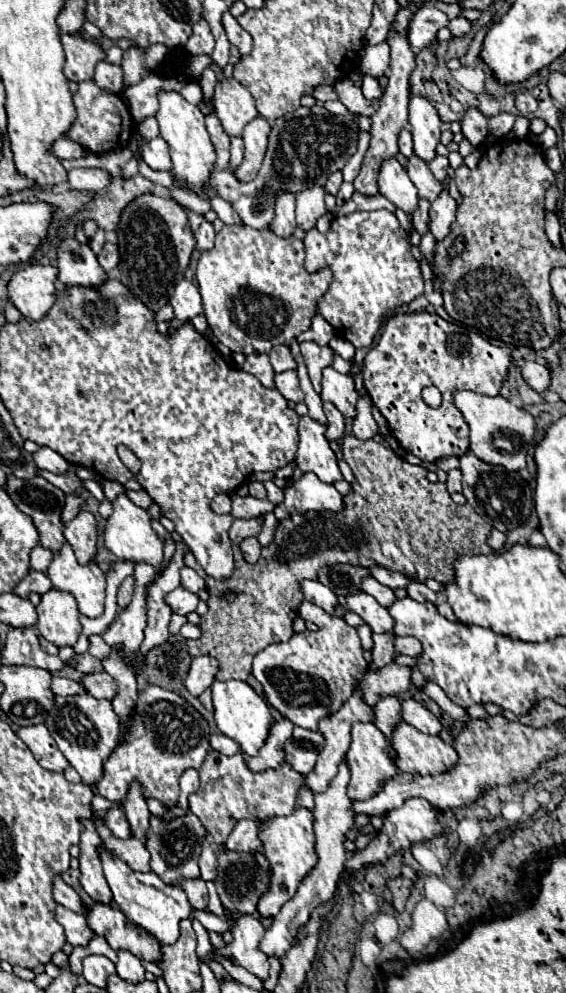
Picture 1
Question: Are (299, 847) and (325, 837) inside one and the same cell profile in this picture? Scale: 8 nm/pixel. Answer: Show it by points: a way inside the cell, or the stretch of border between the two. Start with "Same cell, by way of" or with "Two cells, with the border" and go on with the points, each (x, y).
Two cells, with the border (305, 874), (308, 874), (309, 870), (312, 870), (313, 866), (317, 863), (317, 855), (314, 849), (315, 836), (313, 836), (312, 813)

